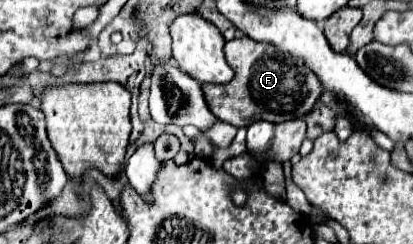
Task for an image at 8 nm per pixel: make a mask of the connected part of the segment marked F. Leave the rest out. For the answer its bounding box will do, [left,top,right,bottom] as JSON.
[203,36,325,128]

